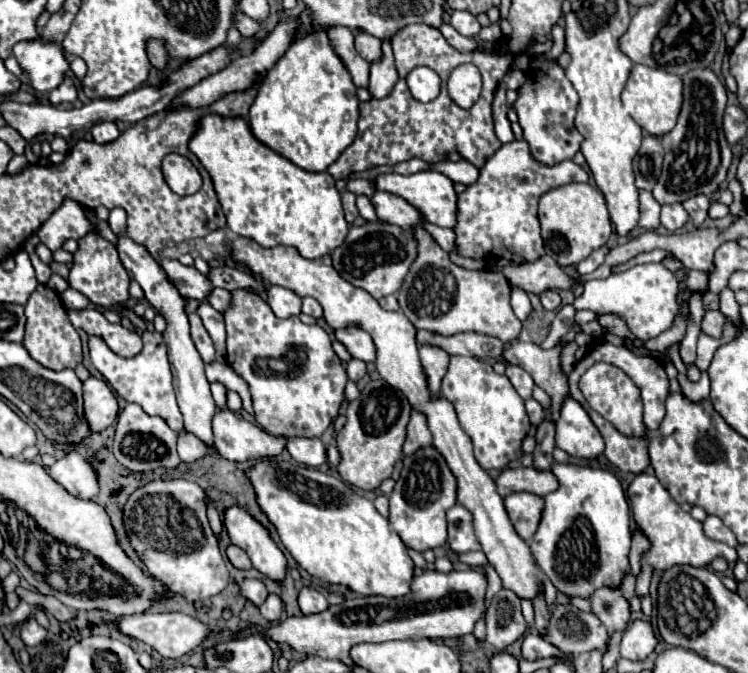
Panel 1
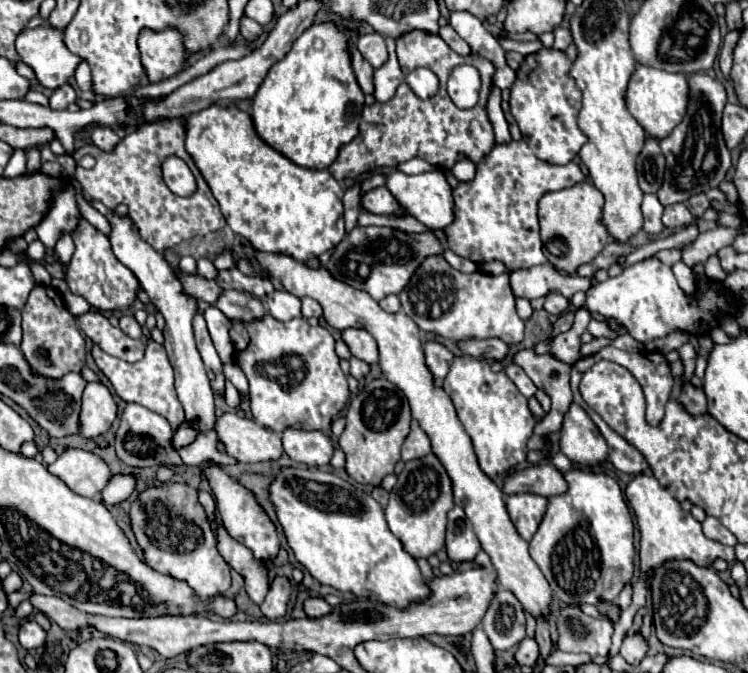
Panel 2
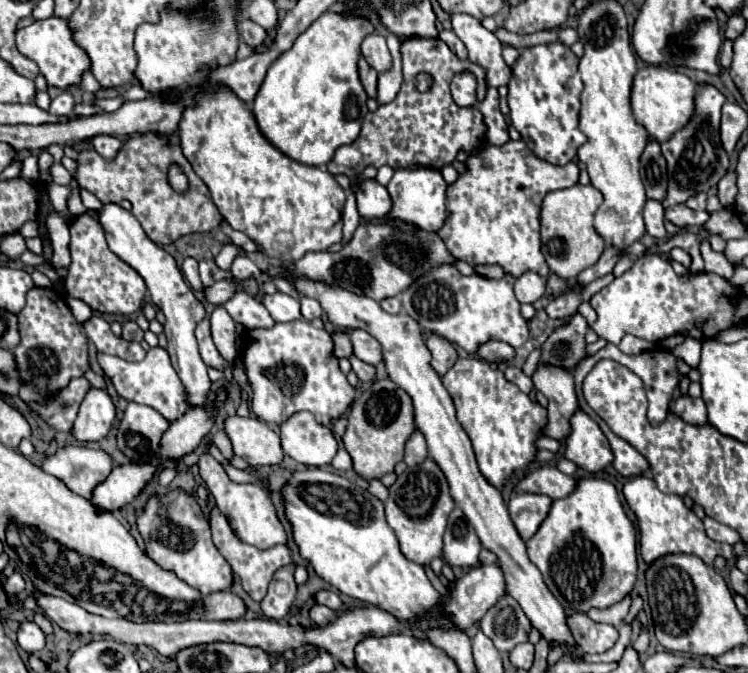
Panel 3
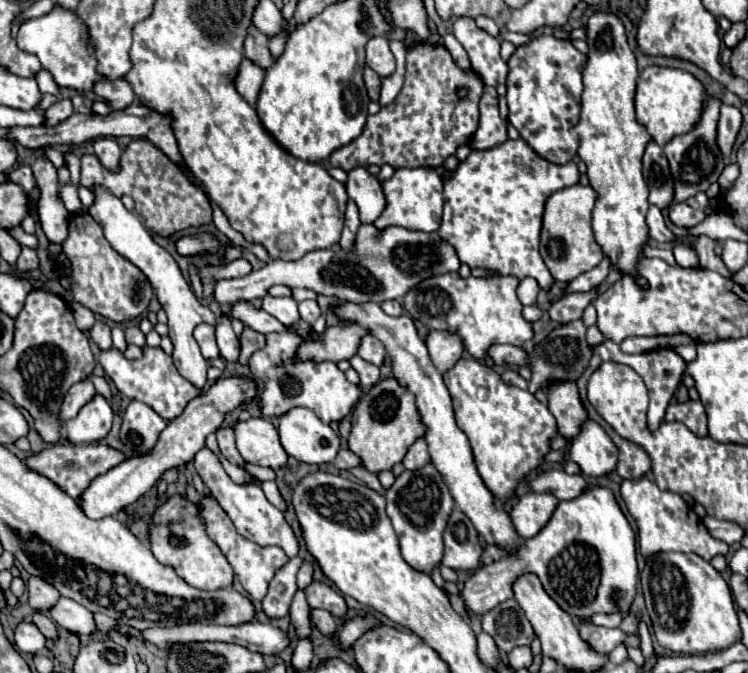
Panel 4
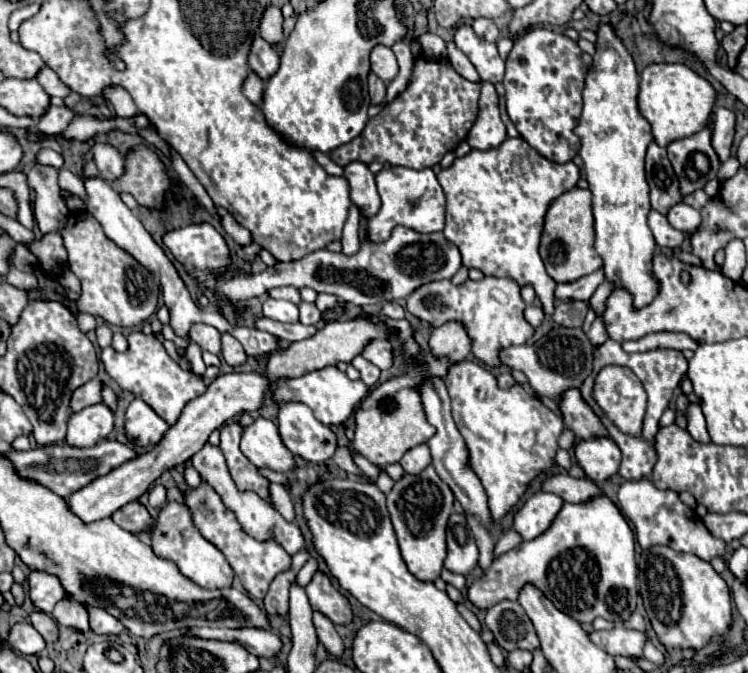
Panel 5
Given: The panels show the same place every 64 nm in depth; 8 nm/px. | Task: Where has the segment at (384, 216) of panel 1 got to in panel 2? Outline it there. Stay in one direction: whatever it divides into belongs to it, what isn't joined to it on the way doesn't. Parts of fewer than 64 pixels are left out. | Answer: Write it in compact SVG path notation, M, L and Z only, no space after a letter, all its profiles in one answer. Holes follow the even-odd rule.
M384 186L366 192L360 198L360 206L370 214L402 214L402 208L398 206L396 198Z

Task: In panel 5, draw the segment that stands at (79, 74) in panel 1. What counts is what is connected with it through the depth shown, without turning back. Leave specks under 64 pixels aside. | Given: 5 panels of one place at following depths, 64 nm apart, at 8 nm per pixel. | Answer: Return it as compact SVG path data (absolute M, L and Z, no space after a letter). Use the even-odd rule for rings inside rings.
M106 88L104 98L110 100L112 108L116 110L116 116L120 116L120 118L132 118L138 114L134 100L130 98L130 94L124 88Z

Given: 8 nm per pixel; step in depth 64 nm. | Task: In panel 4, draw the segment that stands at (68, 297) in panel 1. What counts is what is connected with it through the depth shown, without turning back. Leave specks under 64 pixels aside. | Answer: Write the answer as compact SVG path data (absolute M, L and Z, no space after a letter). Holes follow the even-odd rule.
M74 302L72 304L72 312L74 312L74 318L76 318L76 324L78 324L78 328L80 330L90 330L92 328L92 324L96 322L96 316L88 310L88 308L84 308L84 306L80 306L78 302Z

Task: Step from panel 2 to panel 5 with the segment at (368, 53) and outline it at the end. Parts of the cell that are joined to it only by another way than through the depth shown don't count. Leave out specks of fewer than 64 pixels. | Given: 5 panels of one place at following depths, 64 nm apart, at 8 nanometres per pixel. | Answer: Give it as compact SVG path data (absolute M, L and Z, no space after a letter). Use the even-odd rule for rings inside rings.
M376 46L370 54L370 62L372 62L372 72L378 78L382 78L386 84L398 76L398 62L396 62L396 56L390 48Z

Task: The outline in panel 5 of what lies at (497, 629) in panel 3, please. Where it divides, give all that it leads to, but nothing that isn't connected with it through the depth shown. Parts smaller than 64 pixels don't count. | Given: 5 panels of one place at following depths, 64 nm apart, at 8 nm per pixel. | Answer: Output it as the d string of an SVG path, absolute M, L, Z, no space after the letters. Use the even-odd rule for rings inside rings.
M502 600L486 612L486 626L492 630L494 640L504 650L528 650L540 648L536 630L518 602Z

